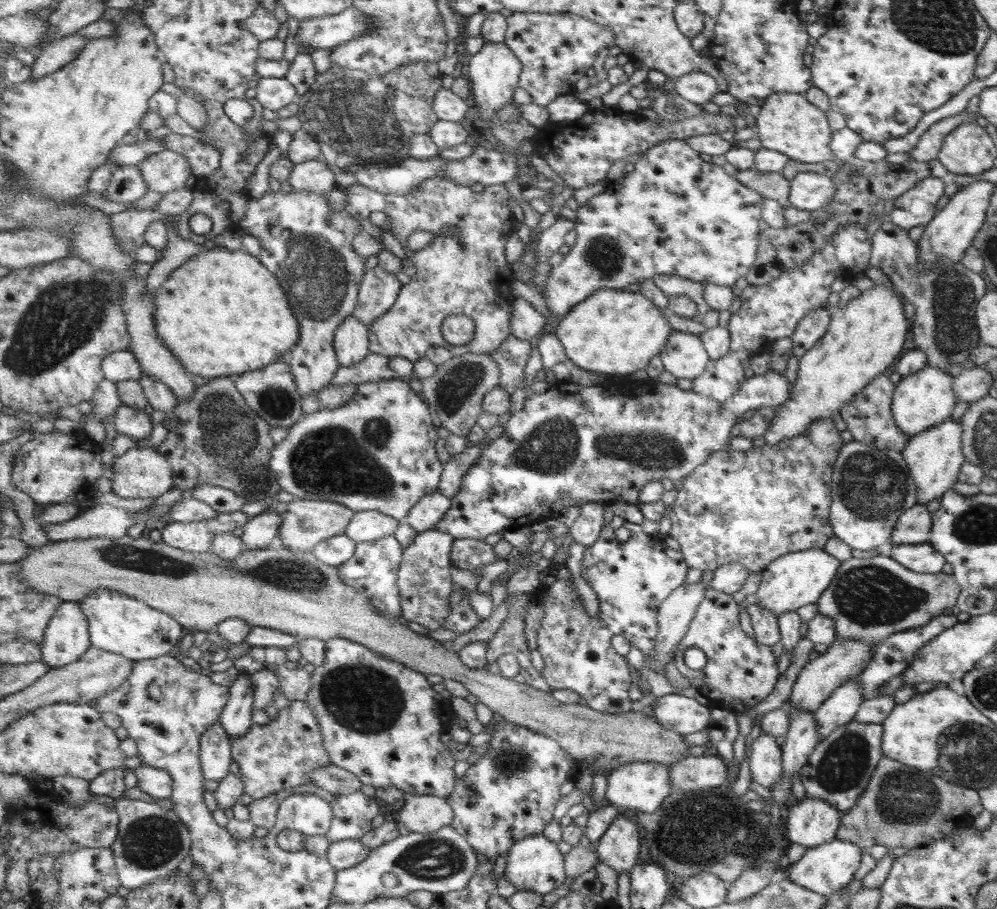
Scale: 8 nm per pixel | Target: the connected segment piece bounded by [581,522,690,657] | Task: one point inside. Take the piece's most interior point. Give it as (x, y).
(631, 579)

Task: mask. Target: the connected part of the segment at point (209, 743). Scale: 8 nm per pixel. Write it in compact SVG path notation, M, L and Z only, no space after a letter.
M217 721L201 738L200 757L204 775L209 780L220 782L229 774L232 758L232 742L225 727Z

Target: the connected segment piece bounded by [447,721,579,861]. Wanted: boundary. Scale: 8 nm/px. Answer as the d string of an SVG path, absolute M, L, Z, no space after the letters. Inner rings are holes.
M509 721L493 722L488 730L493 733L490 748L457 781L453 794L447 799L455 812L454 821L450 825L465 836L479 855L493 861L501 854L507 855L518 840L544 834L545 827L553 820L555 806L561 800L559 786L569 781L575 782L574 766L579 762L552 737L524 725Z

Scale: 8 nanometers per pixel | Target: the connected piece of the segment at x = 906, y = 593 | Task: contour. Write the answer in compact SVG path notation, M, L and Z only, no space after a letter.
M882 555L868 558L851 557L838 566L831 583L825 588L825 591L821 592L816 602L816 612L834 622L836 640L856 638L867 644L876 645L894 632L923 626L938 614L941 615L943 609L949 610L956 604L959 592L959 586L952 575L942 571L935 574L913 572L901 566L891 557Z

